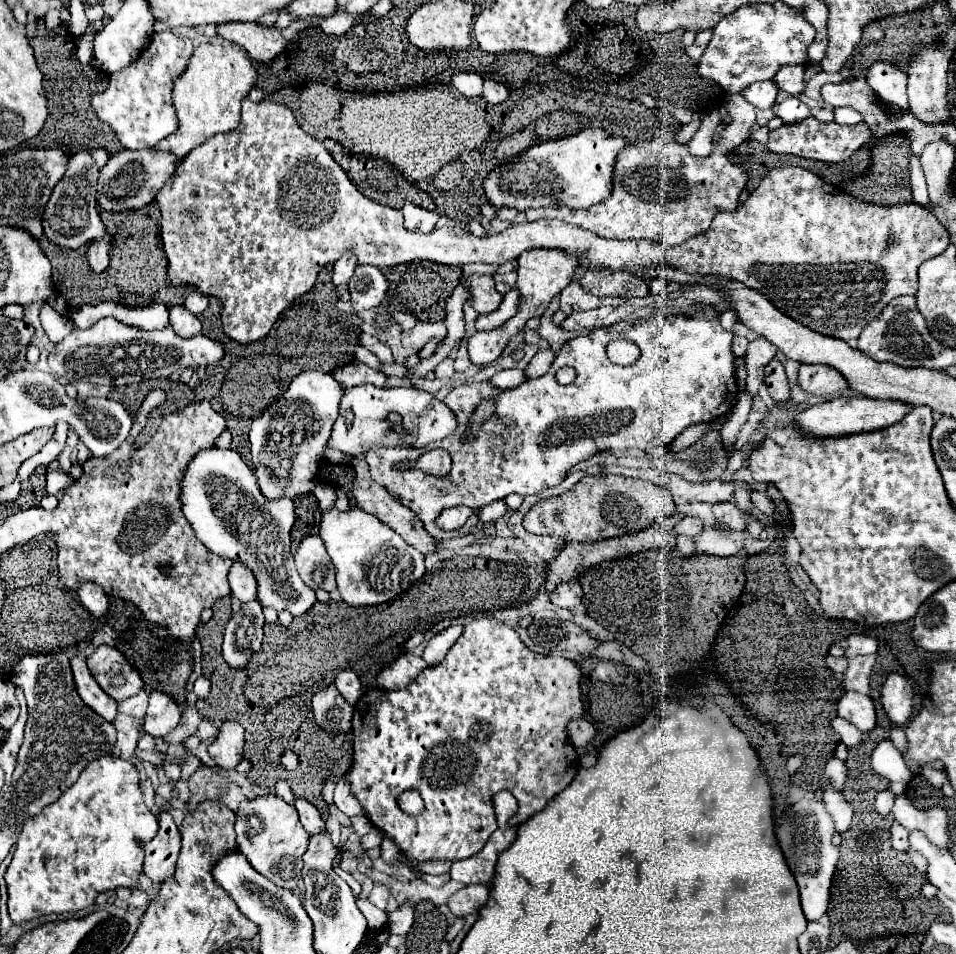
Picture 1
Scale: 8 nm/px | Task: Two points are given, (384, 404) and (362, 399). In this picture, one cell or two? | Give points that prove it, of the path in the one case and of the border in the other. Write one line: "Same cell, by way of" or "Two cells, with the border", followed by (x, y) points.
Same cell, by way of (363, 401)

